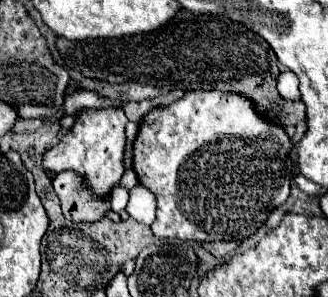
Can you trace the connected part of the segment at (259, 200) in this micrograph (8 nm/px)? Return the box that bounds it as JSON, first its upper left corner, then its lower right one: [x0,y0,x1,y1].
[133,91,295,241]

